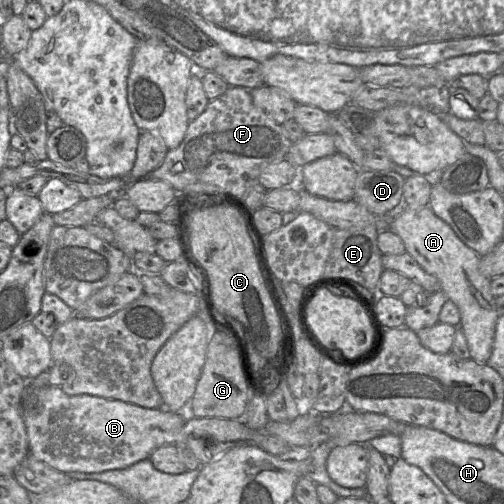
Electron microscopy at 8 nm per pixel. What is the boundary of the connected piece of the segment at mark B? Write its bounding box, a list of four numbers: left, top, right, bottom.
[20,383,188,473]

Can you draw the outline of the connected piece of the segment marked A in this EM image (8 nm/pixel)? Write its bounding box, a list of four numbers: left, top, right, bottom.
[388,205,500,364]

